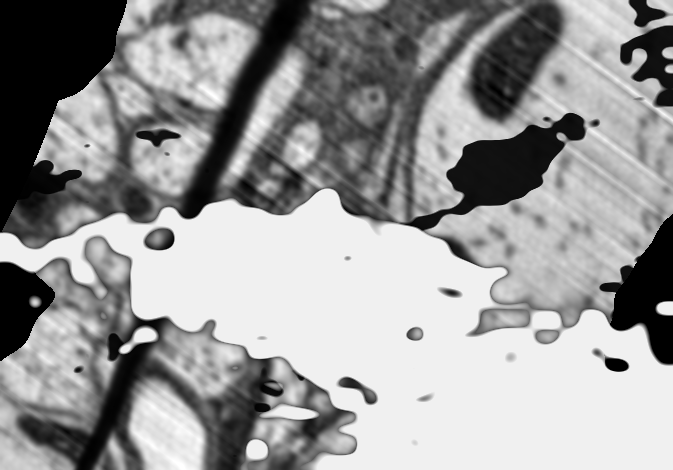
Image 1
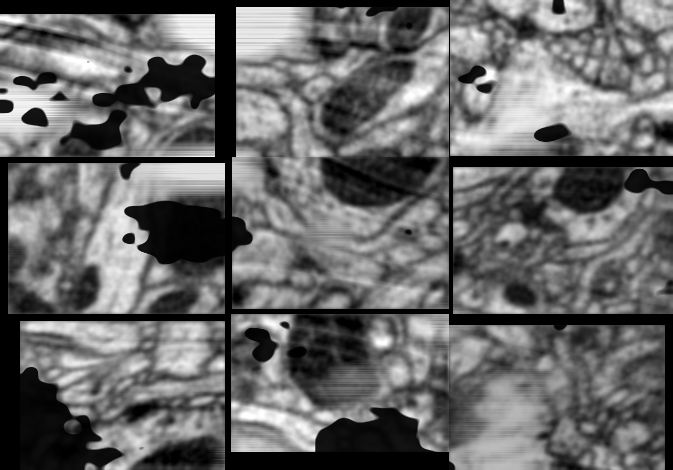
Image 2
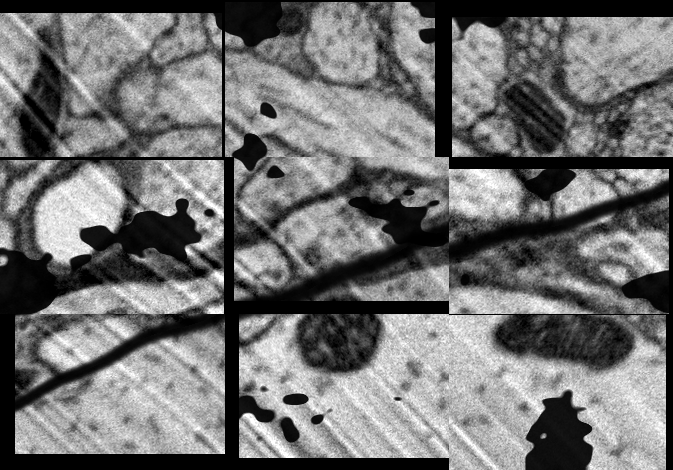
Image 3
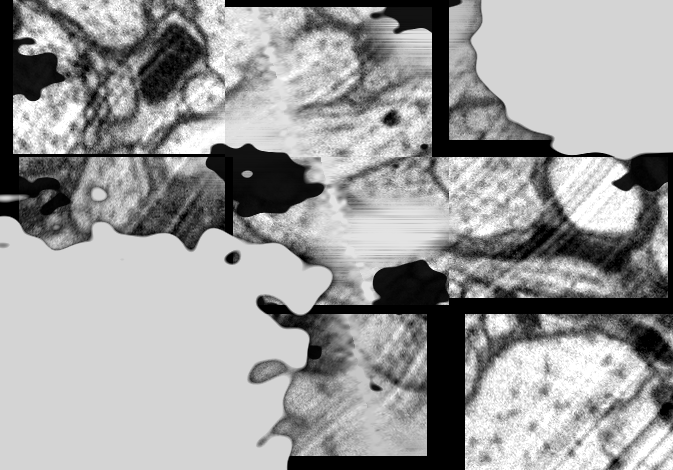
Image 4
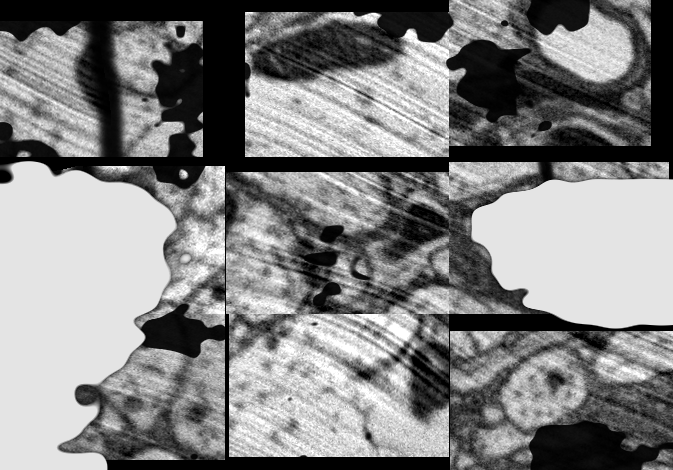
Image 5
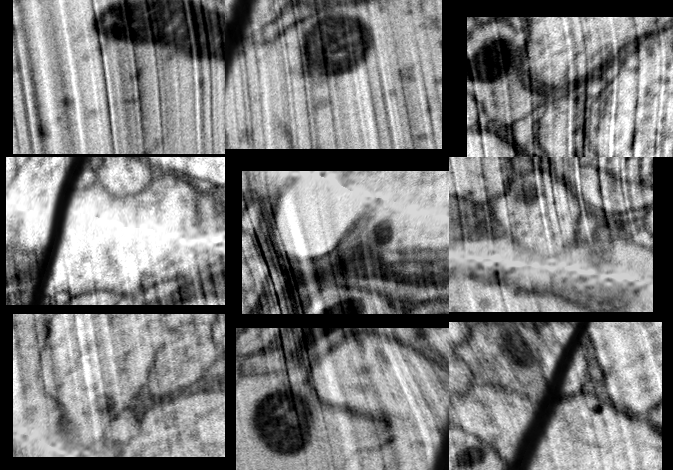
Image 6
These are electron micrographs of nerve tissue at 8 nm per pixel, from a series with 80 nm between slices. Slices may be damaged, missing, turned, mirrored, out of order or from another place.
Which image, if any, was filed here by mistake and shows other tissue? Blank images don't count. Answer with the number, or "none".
2

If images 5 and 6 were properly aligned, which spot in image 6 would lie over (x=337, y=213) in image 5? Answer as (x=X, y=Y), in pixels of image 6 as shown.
(x=585, y=50)

